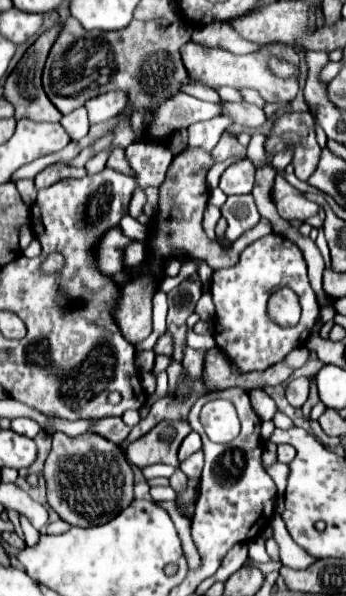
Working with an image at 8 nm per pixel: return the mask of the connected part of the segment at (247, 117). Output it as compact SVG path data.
M221 103L225 107L225 115L231 115L235 119L235 123L239 125L245 125L245 127L251 127L251 129L257 129L261 127L267 119L265 119L265 113L263 109L251 105L251 103Z

